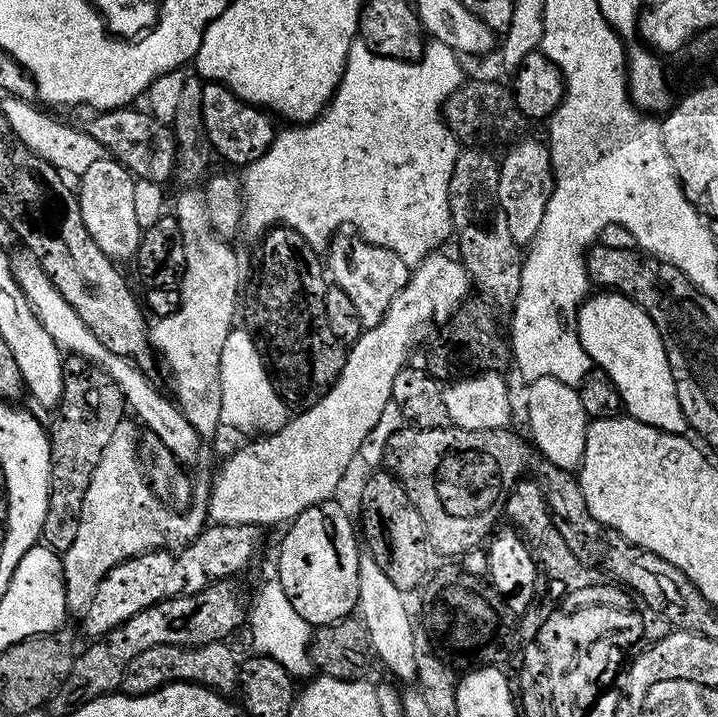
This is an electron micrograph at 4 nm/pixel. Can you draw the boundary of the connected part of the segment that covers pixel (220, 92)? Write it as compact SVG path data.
M205 83L202 90L202 126L205 127L205 135L209 138L210 146L217 157L221 156L228 164L240 164L247 166L253 164L266 150L272 148L272 141L276 138L277 125L272 125L273 117L265 109L258 108L254 104L247 104L245 100L239 100L225 84Z

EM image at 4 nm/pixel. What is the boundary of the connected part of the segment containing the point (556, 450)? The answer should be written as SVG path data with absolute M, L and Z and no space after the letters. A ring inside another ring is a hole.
M549 376L531 381L527 388L528 424L532 427L530 440L536 451L554 466L579 469L586 446L586 430L590 423L590 417L582 410L579 391L573 385L558 382L558 378Z

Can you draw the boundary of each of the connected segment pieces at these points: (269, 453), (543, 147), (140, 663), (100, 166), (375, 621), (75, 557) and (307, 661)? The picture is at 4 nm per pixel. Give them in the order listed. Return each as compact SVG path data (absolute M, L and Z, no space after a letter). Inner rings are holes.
M437 250L432 255L425 258L422 263L415 265L411 269L408 281L403 290L394 298L394 302L386 310L386 314L380 319L380 324L373 328L364 328L357 340L347 349L344 365L340 371L340 376L332 383L332 388L325 394L325 396L318 402L314 402L314 406L297 411L295 415L284 421L277 432L269 432L261 435L259 438L252 438L245 448L240 448L224 465L220 468L220 473L216 476L216 481L212 484L212 497L208 500L208 520L214 524L259 524L261 526L269 526L268 524L280 524L285 522L291 522L296 519L298 514L302 514L310 506L320 504L324 500L331 500L337 494L336 487L344 480L344 471L357 459L360 447L362 446L363 439L367 435L371 434L374 430L375 423L382 418L382 410L386 410L390 407L390 401L392 398L392 387L394 386L394 374L398 374L398 370L405 367L406 361L404 360L408 356L408 351L423 338L428 332L428 327L432 324L432 319L437 316L437 321L443 322L456 311L459 304L463 304L466 297L470 292L470 281L468 278L468 271L464 269L463 264L459 259L453 258L452 260L448 256L443 256L443 251Z
M521 138L511 145L504 160L499 161L498 202L506 214L506 226L510 226L510 238L521 246L532 243L538 226L542 226L542 214L546 214L546 202L552 193L552 159L548 153L549 145L540 140Z
M210 642L208 645L184 647L182 645L153 646L138 654L126 665L119 687L121 693L130 696L150 694L167 684L200 684L204 688L214 688L221 694L237 691L240 670L238 656L232 653L231 643Z
M105 158L98 162L93 162L90 165L90 170L86 170L78 177L78 184L80 184L80 188L78 187L80 213L86 230L90 230L90 238L94 238L94 242L98 242L100 249L113 262L121 262L120 260L131 261L140 245L140 233L142 231L138 226L138 218L134 218L134 186L136 185L136 180L132 173L127 168L123 168L115 159Z
M361 553L359 560L359 602L357 609L362 623L368 631L369 647L381 662L398 678L413 681L416 676L414 638L416 629L410 620L410 614L402 593L394 582L387 578L372 555Z
M124 434L110 438L110 446L102 450L102 458L98 461L94 475L90 477L86 498L82 498L82 518L78 522L78 535L74 538L70 550L62 553L64 589L69 609L76 614L83 613L94 598L102 578L115 564L141 556L144 552L179 550L191 544L196 535L202 531L202 524L199 524L194 517L184 515L188 514L168 507L163 500L153 494L143 467L138 466L137 449L135 447L132 449L131 442L124 437Z
M271 578L260 588L260 593L256 596L256 601L252 604L252 612L250 608L250 624L252 620L252 644L257 653L262 656L274 658L274 662L278 662L284 669L288 671L288 675L293 678L308 678L313 675L314 665L312 662L312 653L310 645L312 642L313 625L308 624L298 614L298 610L294 610L294 606L290 606L290 598L286 596L286 590L283 590L282 584L278 578Z

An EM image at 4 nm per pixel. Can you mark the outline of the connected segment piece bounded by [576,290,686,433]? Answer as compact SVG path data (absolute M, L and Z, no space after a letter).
M600 290L589 295L580 306L580 312L576 315L576 325L582 346L586 354L592 359L593 365L604 371L618 386L618 394L623 411L634 417L638 422L646 422L663 432L683 433L686 421L682 414L682 406L678 402L678 394L674 390L674 378L670 370L670 362L666 358L666 350L654 322L646 314L646 310L639 308L629 296L621 292Z

